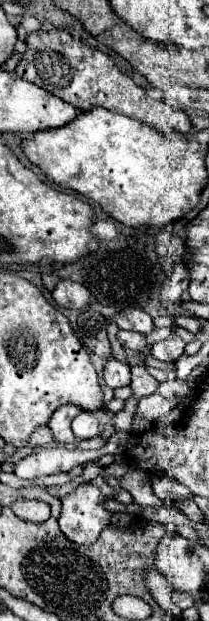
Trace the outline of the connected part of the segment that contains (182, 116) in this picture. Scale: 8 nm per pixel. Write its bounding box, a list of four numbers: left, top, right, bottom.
[16,29,192,135]

